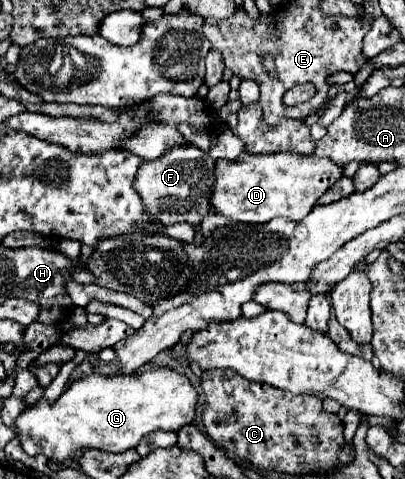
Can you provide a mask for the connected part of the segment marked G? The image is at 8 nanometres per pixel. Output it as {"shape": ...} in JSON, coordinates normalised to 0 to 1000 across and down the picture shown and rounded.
{"shape":[[[378,770],[378,775],[348,775],[333,783],[244,783],[230,779],[225,787],[190,791],[165,804],[165,812],[151,820],[141,837],[116,837],[101,829],[91,841],[72,846],[57,866],[42,875],[42,900],[57,937],[86,954],[96,946],[116,950],[136,967],[156,967],[165,954],[195,946],[210,933],[235,933],[274,946],[304,946],[314,937],[333,937],[373,900],[437,900],[452,887],[467,887],[481,871],[481,841],[486,841],[486,816],[467,800],[457,783],[442,783],[427,770]]]}

